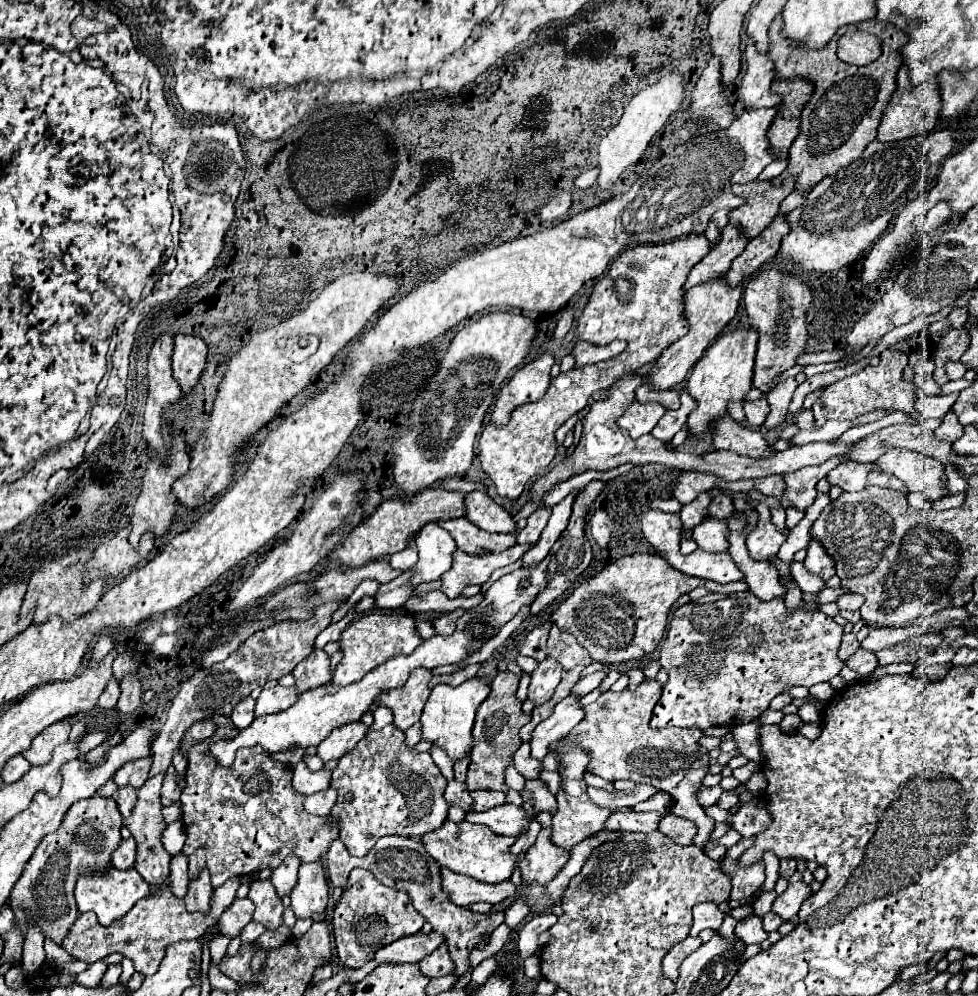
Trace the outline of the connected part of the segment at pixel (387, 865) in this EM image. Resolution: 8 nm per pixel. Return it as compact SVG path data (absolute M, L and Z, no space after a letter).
M385 836L381 840L377 840L375 848L363 856L363 858L353 858L345 844L341 840L335 840L327 852L327 872L329 872L329 880L333 882L333 886L339 886L345 890L347 886L347 878L349 872L353 868L365 868L369 870L379 882L383 882L385 886L391 888L405 888L409 892L409 896L413 898L413 906L415 910L433 926L435 932L447 936L447 948L451 954L451 960L455 964L453 972L457 978L461 978L471 962L469 962L469 954L471 950L483 940L483 936L491 936L491 932L503 922L505 914L473 914L467 908L455 906L449 902L449 896L441 890L441 874L439 874L439 864L429 856L429 854L419 854L417 850L417 842L411 838L403 838L403 836Z

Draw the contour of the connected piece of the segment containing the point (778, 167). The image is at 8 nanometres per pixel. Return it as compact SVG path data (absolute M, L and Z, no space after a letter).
M779 159L774 160L773 163L766 166L761 172L761 174L758 176L757 180L763 181L763 180L771 180L777 176L779 176L787 167L788 165L788 159Z

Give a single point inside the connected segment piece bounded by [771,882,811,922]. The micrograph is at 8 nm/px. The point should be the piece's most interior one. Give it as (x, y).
(787, 905)

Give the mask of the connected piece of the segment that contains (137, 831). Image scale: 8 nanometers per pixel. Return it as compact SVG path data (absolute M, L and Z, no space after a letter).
M157 774L155 778L149 778L141 788L139 788L139 796L137 796L137 804L133 808L133 814L129 818L125 818L125 826L129 828L129 832L133 834L135 842L137 842L137 858L135 858L135 870L141 874L141 878L145 882L149 882L153 886L153 890L157 890L159 886L163 886L169 878L169 864L171 864L171 854L163 848L161 836L163 830L167 828L163 814L161 814L161 782L163 782L163 774Z

